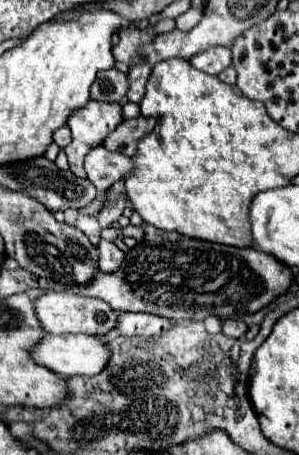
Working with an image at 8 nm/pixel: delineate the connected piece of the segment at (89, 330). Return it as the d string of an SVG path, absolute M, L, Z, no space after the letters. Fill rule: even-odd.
M47 291L41 297L37 297L37 317L43 325L43 329L51 335L67 335L67 333L85 333L85 335L105 335L111 329L117 327L121 311L115 311L109 307L109 303L95 299L95 297L85 297L77 295L71 291Z

